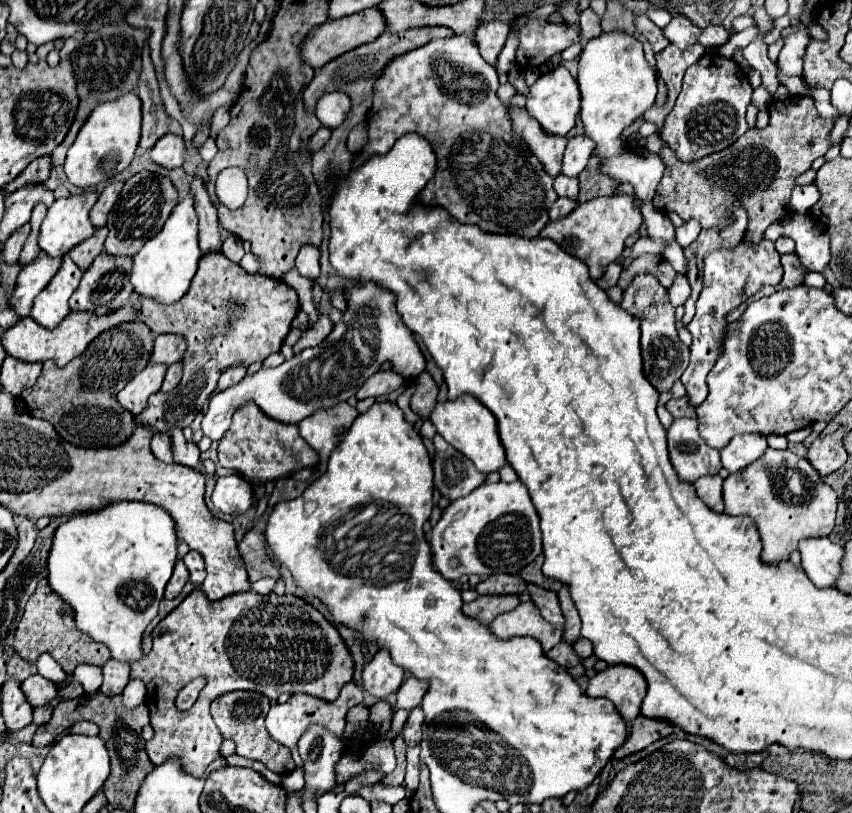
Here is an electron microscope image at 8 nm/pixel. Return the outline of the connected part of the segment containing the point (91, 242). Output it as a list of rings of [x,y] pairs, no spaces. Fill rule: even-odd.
[[[97,228],[95,234],[85,240],[83,244],[77,244],[71,252],[69,252],[69,258],[81,268],[81,270],[87,270],[91,266],[91,262],[103,252],[103,242],[107,238],[107,228]]]

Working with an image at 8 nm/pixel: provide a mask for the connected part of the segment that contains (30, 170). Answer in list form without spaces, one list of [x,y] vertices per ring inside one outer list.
[[[41,156],[39,160],[33,160],[11,184],[7,184],[7,188],[3,188],[3,194],[11,194],[23,186],[31,186],[31,184],[43,184],[49,178],[51,172],[51,160],[49,156]]]

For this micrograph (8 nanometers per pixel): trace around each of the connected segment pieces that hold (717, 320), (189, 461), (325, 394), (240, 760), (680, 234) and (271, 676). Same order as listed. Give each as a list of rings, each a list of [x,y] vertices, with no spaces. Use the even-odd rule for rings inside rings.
[[[747,236],[735,248],[717,248],[705,256],[703,268],[703,290],[697,300],[697,312],[689,322],[689,332],[693,334],[691,342],[691,362],[681,376],[683,386],[687,388],[687,398],[691,406],[699,406],[707,398],[707,384],[705,378],[715,366],[719,354],[723,352],[723,338],[727,334],[727,314],[733,312],[739,304],[751,298],[761,286],[771,284],[777,286],[783,276],[783,268],[779,264],[779,254],[773,242],[761,238],[759,244],[751,244]]]
[[[175,430],[169,434],[171,438],[171,448],[173,448],[173,458],[177,464],[189,466],[189,468],[199,468],[199,448],[193,442],[187,442],[181,430]]]
[[[361,282],[347,288],[345,300],[347,308],[343,310],[341,322],[333,324],[331,334],[319,346],[307,348],[277,368],[261,368],[253,376],[245,376],[239,384],[211,396],[209,410],[201,424],[205,436],[219,442],[231,426],[233,410],[249,400],[277,422],[299,424],[321,406],[331,408],[337,402],[345,402],[355,396],[365,380],[371,378],[385,362],[389,362],[391,368],[407,382],[425,370],[425,358],[413,338],[413,332],[397,320],[397,296],[391,290],[373,282]]]
[[[233,754],[227,757],[226,760],[229,766],[246,767],[251,768],[255,771],[257,771],[257,766],[265,766],[261,762],[252,761],[247,758],[243,758],[242,756],[239,756],[237,754]]]
[[[689,220],[689,222],[681,224],[675,232],[677,232],[675,240],[677,240],[683,248],[687,248],[691,242],[697,240],[697,236],[699,236],[699,232],[701,232],[701,224],[697,224],[697,220]]]
[[[197,588],[169,616],[165,616],[155,626],[151,636],[153,636],[151,652],[143,660],[131,662],[131,676],[129,676],[131,680],[139,678],[147,688],[145,704],[151,712],[151,726],[155,730],[155,736],[151,742],[147,742],[145,750],[155,766],[165,764],[167,758],[171,756],[177,756],[181,760],[181,768],[197,778],[201,778],[205,768],[215,758],[219,758],[219,748],[223,742],[219,728],[209,716],[209,704],[217,696],[231,690],[253,690],[265,694],[271,700],[277,700],[277,696],[283,692],[289,694],[303,692],[331,702],[339,696],[343,684],[347,684],[353,678],[355,662],[337,628],[319,610],[315,610],[303,598],[297,598],[293,594],[259,596],[253,590],[247,590],[211,602]],[[197,676],[207,678],[207,686],[205,690],[201,690],[197,704],[193,704],[189,712],[179,712],[175,708],[175,696],[179,688],[183,688],[183,684],[191,682]]]

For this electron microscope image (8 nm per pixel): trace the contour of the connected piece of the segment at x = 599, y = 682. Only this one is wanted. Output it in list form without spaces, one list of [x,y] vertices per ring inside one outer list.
[[[609,666],[607,670],[595,674],[585,690],[589,698],[611,700],[625,722],[639,716],[639,704],[643,702],[645,692],[647,682],[643,680],[643,674],[627,666]]]

